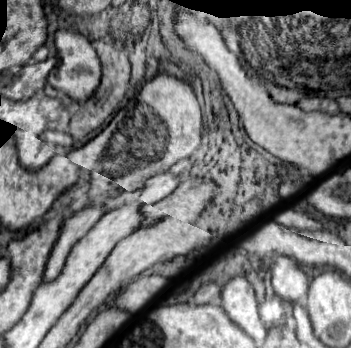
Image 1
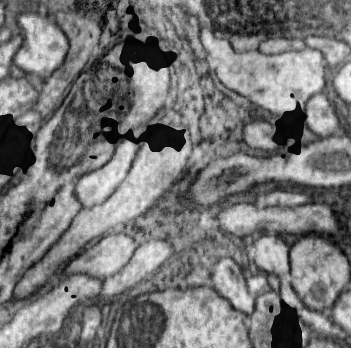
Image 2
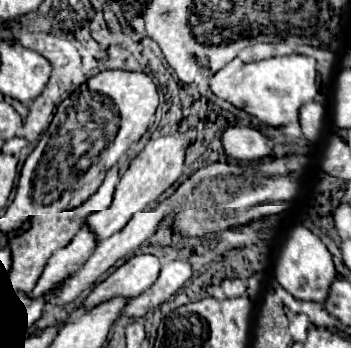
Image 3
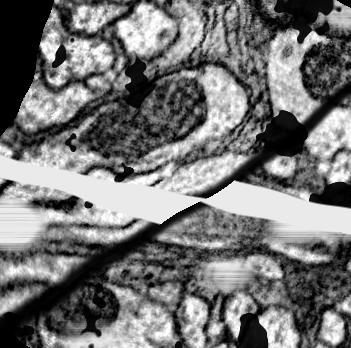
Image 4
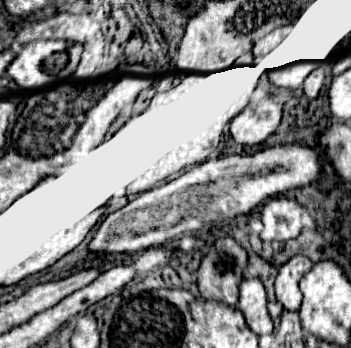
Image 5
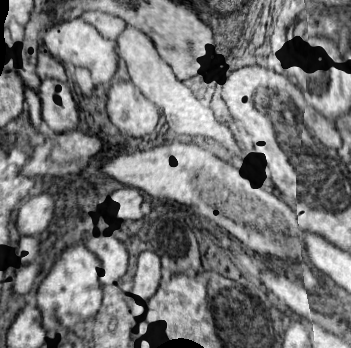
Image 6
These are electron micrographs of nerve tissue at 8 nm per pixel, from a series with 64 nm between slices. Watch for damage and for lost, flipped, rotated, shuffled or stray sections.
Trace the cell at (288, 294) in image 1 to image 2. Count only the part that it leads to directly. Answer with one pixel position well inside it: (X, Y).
(271, 253)

